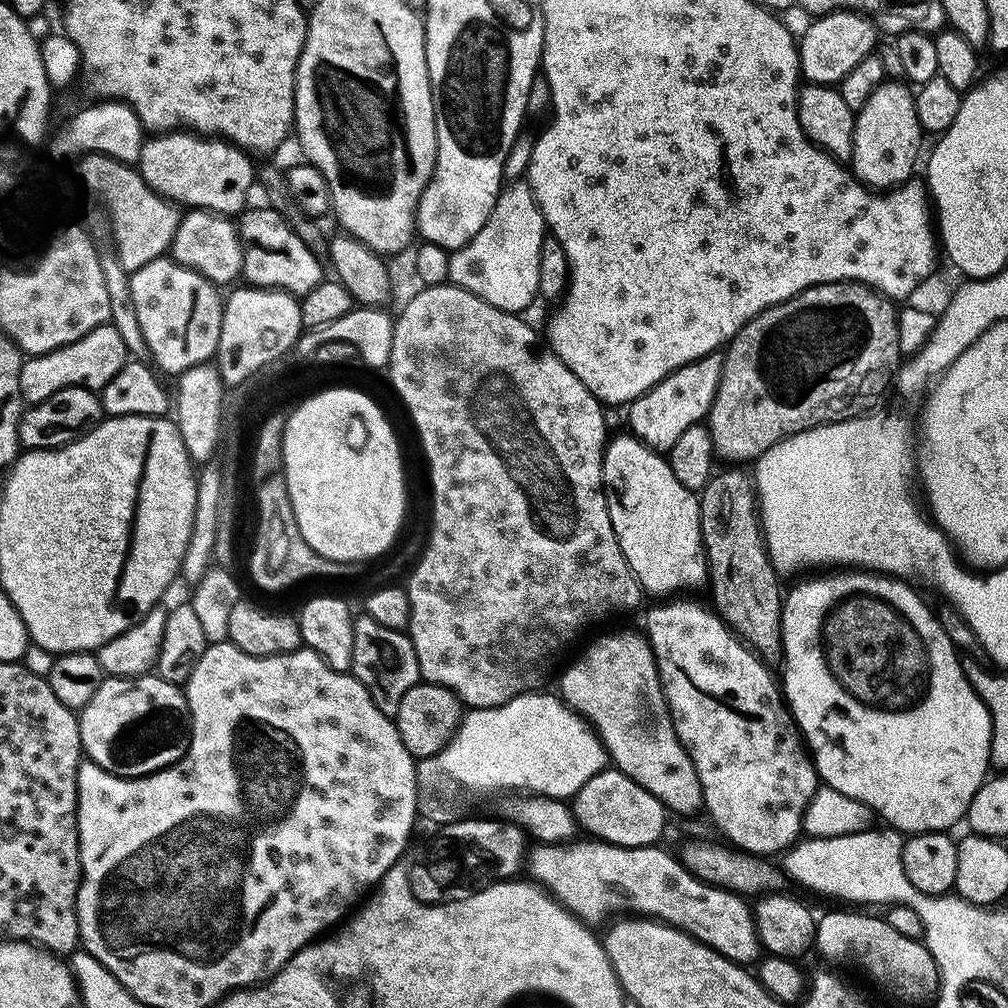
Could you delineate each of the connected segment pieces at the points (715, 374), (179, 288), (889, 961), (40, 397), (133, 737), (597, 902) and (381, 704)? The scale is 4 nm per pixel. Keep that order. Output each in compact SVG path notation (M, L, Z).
M723 355L707 356L696 364L678 370L670 378L666 378L654 390L650 390L642 398L638 398L632 405L628 420L632 423L631 435L635 436L648 448L667 454L674 450L674 446L682 439L682 434L696 424L704 424L716 401L716 395L722 382L724 373Z
M171 258L150 262L150 266L131 273L131 277L134 310L138 310L142 334L146 334L150 345L152 364L165 377L179 378L209 363L219 353L226 300L223 295L220 297L217 285Z
M859 911L828 912L819 917L816 925L815 947L828 960L844 964L849 960L857 964L870 979L889 988L904 1004L924 1004L940 990L938 966L932 957L932 948L919 940L898 934L887 919L876 916L859 916Z
M111 323L101 326L86 338L66 346L62 350L54 350L45 356L34 356L25 359L22 366L22 398L25 405L31 406L46 402L62 390L70 387L88 388L100 394L130 362L126 342L122 342L122 334L113 328Z
M159 674L105 679L98 694L90 698L79 717L85 757L102 770L123 780L140 780L143 776L152 776L155 772L173 768L190 750L192 718L185 689L181 685L166 682Z
M601 842L588 843L590 844L540 844L531 849L526 861L527 871L532 871L531 879L547 889L567 912L572 913L583 924L607 925L621 914L631 914L636 918L647 918L668 924L672 928L679 928L686 935L693 936L699 944L713 948L715 952L728 960L733 960L735 964L752 966L752 963L755 965L761 959L762 949L756 929L754 908L745 897L724 888L705 884L689 873L673 853L672 857L670 853L663 852L663 847L617 848Z
M367 614L359 615L355 619L354 630L354 658L351 673L356 680L367 686L379 710L387 717L395 719L406 694L422 680L421 664L418 662L417 651L414 650L412 639L407 633L392 631L392 629L378 624Z

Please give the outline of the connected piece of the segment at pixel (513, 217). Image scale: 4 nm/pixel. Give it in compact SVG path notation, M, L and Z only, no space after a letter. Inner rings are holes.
M515 181L500 193L486 226L470 244L451 253L449 283L469 290L496 309L523 315L537 301L542 276L542 250L548 239L547 220L527 181Z

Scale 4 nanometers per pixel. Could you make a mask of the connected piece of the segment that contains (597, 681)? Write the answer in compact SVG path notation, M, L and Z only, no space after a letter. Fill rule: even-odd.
M608 632L605 636L598 637L597 640L565 670L564 677L560 680L560 692L558 691L558 696L573 712L577 712L579 716L584 717L584 719L596 729L596 735L599 736L601 742L604 744L604 748L608 751L608 759L614 765L614 768L627 778L633 779L638 786L642 786L643 790L649 791L658 802L665 805L669 813L674 814L674 812L677 812L680 816L696 816L699 812L703 813L705 811L702 778L698 778L698 770L694 766L690 754L682 746L682 742L676 733L676 727L674 726L672 715L666 702L666 694L662 686L660 671L654 658L652 643L648 641L647 635L640 633L639 636L636 632Z

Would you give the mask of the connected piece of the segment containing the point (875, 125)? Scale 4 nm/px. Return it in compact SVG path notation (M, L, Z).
M886 82L872 95L862 111L856 113L854 130L854 154L850 161L850 171L857 178L864 176L904 176L917 175L916 163L924 148L926 133L918 122L918 110L913 89L907 83Z

